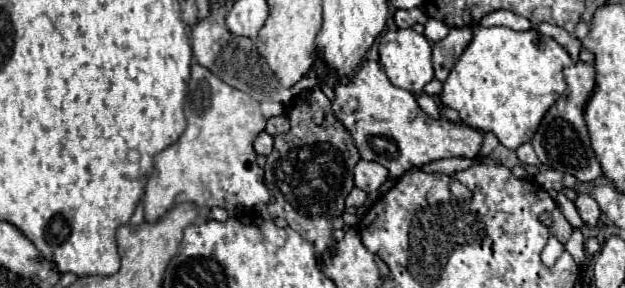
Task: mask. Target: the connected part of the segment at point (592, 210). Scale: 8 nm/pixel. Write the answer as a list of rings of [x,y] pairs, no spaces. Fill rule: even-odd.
[[[580,193],[580,195],[576,197],[574,205],[576,205],[576,209],[578,209],[580,217],[584,219],[584,223],[586,223],[588,227],[594,227],[594,225],[598,223],[598,217],[600,217],[600,207],[598,207],[598,203],[596,203],[590,195]]]

